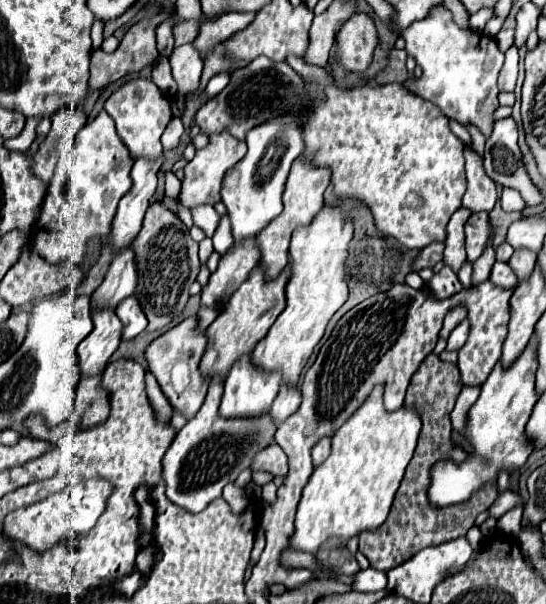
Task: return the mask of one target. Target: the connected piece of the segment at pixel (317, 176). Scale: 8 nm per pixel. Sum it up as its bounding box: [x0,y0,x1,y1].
[255,157,331,281]

